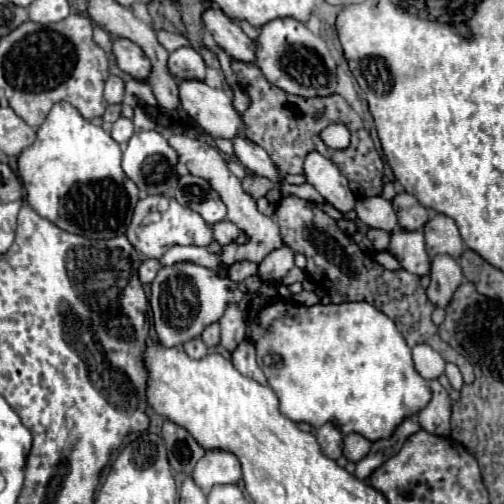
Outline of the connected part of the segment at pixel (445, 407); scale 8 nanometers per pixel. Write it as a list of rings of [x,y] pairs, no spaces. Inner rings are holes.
[[[439,380],[429,382],[433,390],[433,400],[419,412],[417,420],[423,430],[449,438],[451,436],[451,410],[453,410],[453,400],[447,394],[447,390],[439,384]]]

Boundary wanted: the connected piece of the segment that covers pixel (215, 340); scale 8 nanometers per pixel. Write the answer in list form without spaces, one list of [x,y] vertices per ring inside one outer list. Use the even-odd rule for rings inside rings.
[[[215,322],[215,324],[209,324],[209,326],[203,330],[201,338],[203,338],[203,342],[205,342],[209,348],[217,346],[217,344],[219,344],[219,324],[217,324],[217,322]]]

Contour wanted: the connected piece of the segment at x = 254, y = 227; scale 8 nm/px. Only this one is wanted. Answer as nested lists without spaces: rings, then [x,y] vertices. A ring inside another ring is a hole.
[[[185,134],[171,136],[169,138],[169,144],[179,154],[179,162],[183,162],[193,176],[205,178],[211,184],[211,188],[215,188],[215,192],[219,192],[221,200],[227,206],[227,218],[233,224],[237,224],[249,236],[249,244],[243,246],[243,248],[239,248],[239,250],[230,251],[230,245],[223,246],[221,254],[222,262],[229,264],[229,266],[233,262],[239,262],[239,260],[251,260],[251,262],[257,262],[259,264],[269,252],[273,252],[275,248],[281,248],[283,246],[279,224],[275,224],[273,218],[269,218],[269,216],[265,216],[265,214],[261,214],[257,210],[255,198],[243,188],[243,182],[229,170],[225,156],[215,146],[211,146],[211,144],[207,144],[205,140],[199,140],[199,138],[189,138]]]

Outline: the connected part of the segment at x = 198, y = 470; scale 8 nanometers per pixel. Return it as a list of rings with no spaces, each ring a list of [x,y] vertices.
[[[207,450],[193,470],[193,480],[199,488],[203,488],[205,494],[209,494],[211,488],[217,484],[239,484],[241,482],[239,460],[231,452]]]

